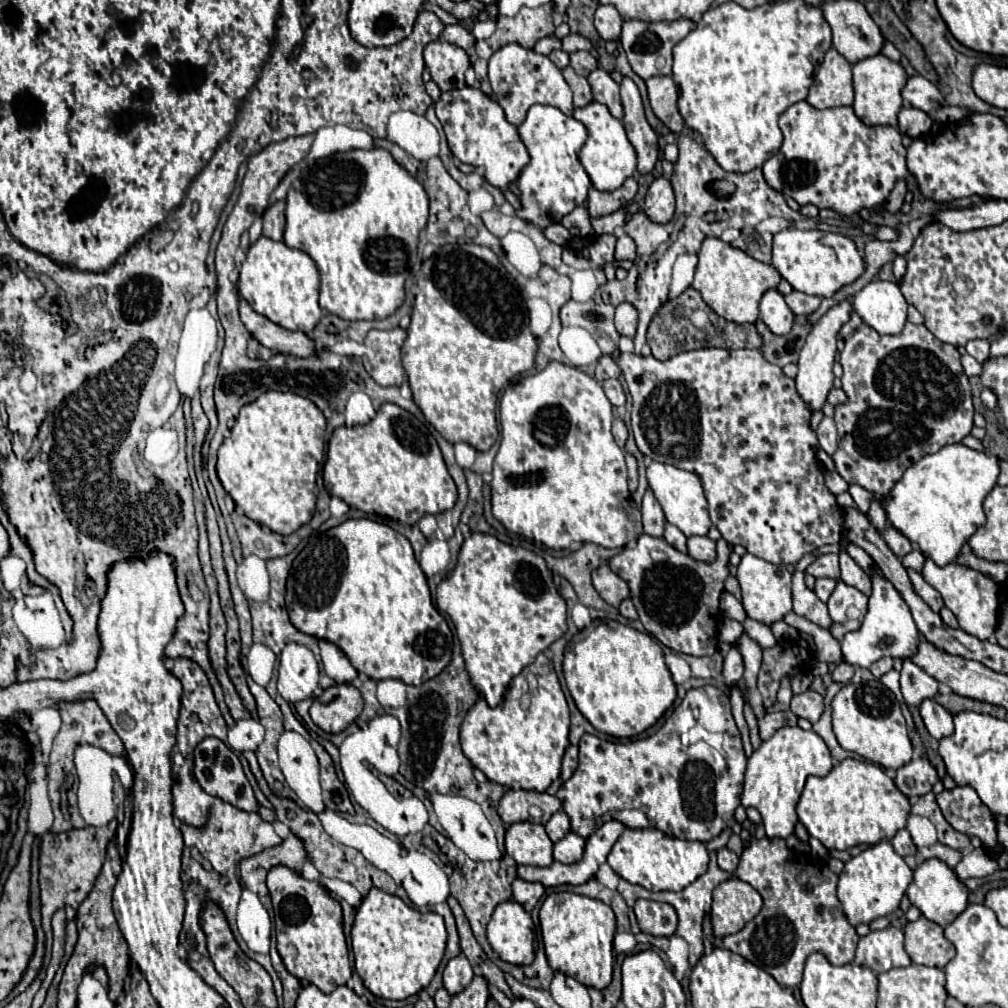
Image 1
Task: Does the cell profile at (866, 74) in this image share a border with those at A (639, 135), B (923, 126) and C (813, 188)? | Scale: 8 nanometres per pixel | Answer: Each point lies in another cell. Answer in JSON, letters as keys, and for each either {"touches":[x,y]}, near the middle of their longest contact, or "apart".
{"A":"apart","B":{"touches":[897,115]},"C":{"touches":[870,125]}}

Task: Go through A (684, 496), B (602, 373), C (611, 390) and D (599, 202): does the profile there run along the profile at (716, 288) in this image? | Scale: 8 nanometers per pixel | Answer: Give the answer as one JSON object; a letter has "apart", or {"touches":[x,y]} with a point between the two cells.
{"A":"apart","B":"apart","C":"apart","D":"apart"}

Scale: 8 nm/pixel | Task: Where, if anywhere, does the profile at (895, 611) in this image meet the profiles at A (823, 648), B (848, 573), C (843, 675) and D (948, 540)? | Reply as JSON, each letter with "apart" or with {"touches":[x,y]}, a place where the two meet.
{"A":{"touches":[840,648]},"B":{"touches":[871,586]},"C":{"touches":[848,662]},"D":"apart"}

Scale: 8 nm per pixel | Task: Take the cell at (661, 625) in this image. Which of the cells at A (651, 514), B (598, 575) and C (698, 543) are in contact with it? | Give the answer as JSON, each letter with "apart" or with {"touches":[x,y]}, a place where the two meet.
{"A":{"touches":[652,535]},"B":{"touches":[620,577]},"C":{"touches":[704,561]}}

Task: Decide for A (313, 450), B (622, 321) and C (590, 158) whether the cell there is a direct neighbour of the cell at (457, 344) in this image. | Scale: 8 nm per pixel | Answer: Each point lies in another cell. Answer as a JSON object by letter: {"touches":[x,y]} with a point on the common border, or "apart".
{"A":"apart","B":"apart","C":"apart"}

